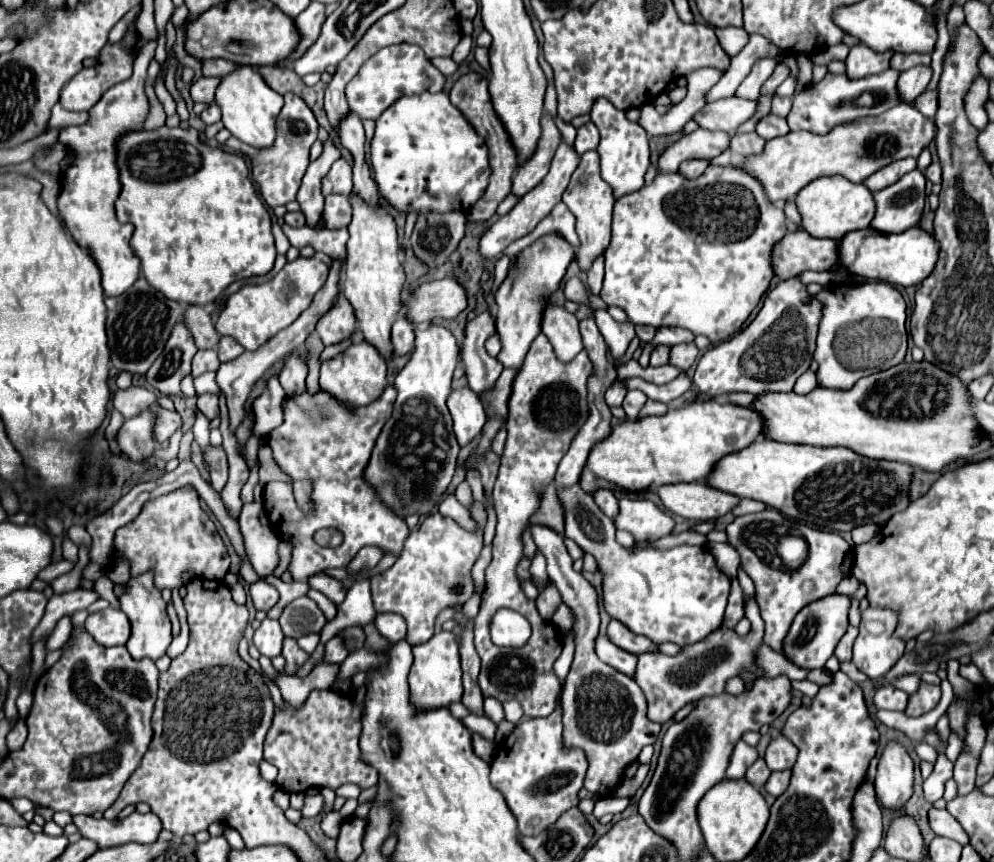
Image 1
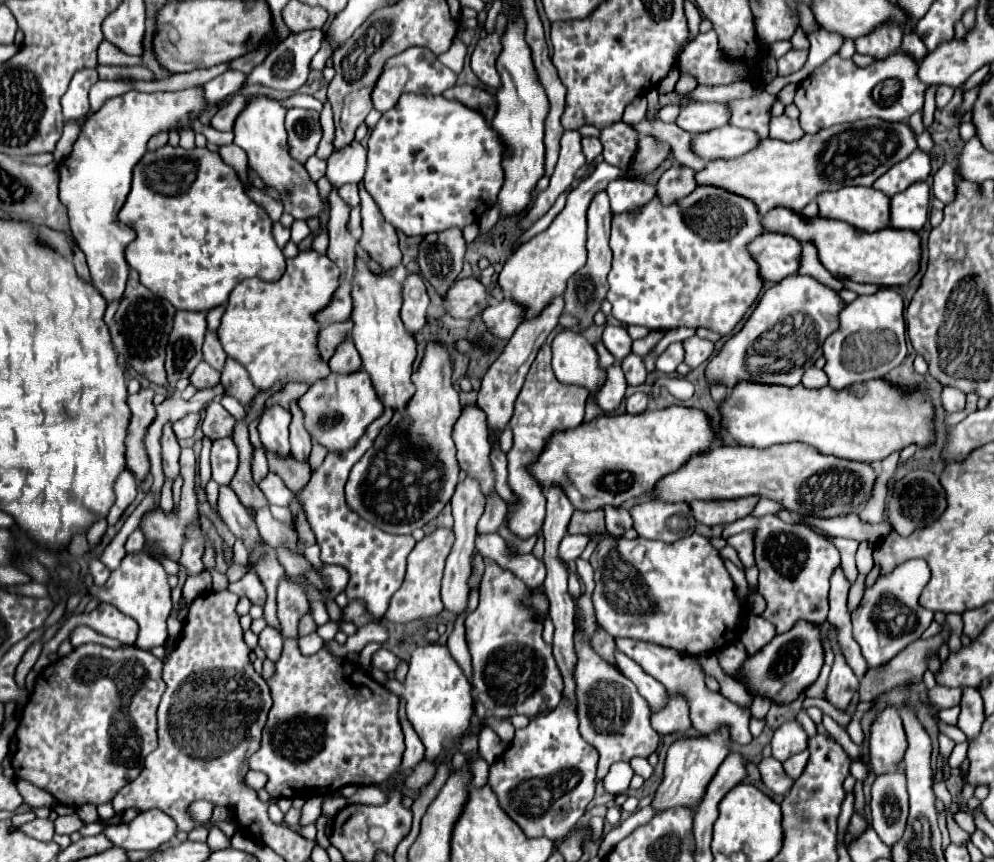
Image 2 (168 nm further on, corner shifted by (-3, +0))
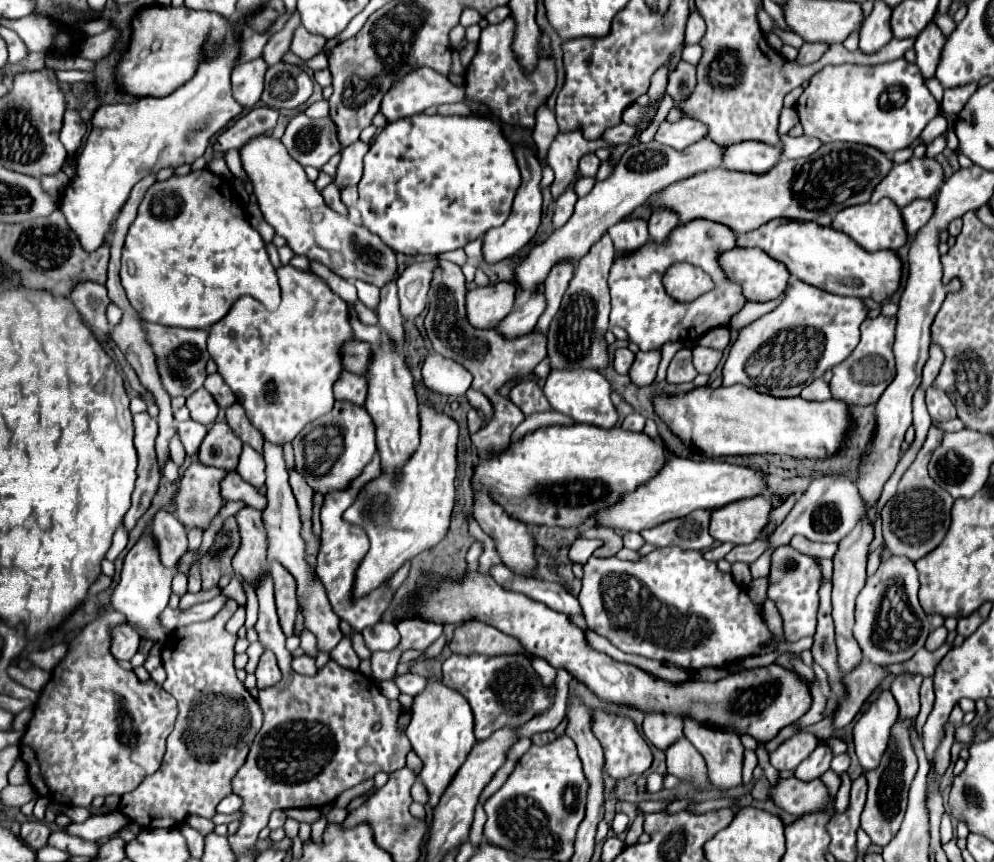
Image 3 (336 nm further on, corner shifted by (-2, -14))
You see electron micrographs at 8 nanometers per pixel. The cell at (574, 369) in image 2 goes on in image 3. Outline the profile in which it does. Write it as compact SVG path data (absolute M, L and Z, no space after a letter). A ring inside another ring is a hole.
M577 368L575 372L551 370L543 384L543 394L555 412L561 412L561 414L573 418L575 422L585 422L585 424L591 424L597 428L611 430L611 428L615 428L615 424L619 420L617 410L611 402L611 386L601 372L585 370L585 368Z

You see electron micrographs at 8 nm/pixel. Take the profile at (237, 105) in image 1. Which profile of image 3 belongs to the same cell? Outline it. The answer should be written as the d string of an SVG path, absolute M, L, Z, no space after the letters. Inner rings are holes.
M271 136L251 138L241 148L241 162L253 182L263 218L287 240L287 246L295 254L321 262L345 280L363 280L377 288L399 278L397 254L365 226L357 226L349 216L331 210L315 184L307 180L303 166L289 156L279 140Z

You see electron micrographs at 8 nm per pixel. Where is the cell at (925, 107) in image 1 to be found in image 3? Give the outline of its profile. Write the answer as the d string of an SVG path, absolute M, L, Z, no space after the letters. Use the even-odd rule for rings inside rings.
M971 82L971 84L963 84L963 86L957 86L957 88L947 88L945 90L945 96L943 96L943 112L947 114L957 114L965 104L967 100L971 98L971 94L977 90L977 82Z

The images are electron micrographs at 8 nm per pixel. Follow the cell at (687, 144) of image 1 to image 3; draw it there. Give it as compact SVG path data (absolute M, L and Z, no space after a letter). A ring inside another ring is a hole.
M745 140L731 144L727 148L727 156L723 158L723 164L727 170L763 174L779 162L781 152L783 152L781 144L771 146L757 140Z

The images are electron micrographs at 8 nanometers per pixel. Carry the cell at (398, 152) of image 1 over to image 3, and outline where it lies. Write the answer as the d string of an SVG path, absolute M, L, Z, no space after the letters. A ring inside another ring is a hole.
M415 114L409 118L399 118L395 122L389 122L383 132L377 134L375 142L371 144L371 150L365 156L365 172L363 178L359 182L359 202L357 202L357 210L361 212L361 220L363 226L367 226L371 232L375 232L387 246L391 246L395 252L401 254L409 254L409 256L439 256L447 250L457 250L463 248L467 242L477 240L481 236L485 236L487 230L501 226L509 212L511 212L511 204L515 198L515 192L521 184L521 174L519 174L519 166L513 154L513 146L511 142L503 136L501 126L497 122L491 122L489 118L483 116L439 116L439 114Z

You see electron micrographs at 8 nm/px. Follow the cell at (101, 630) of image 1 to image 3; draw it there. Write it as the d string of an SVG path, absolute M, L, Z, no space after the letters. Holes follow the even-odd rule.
M119 626L113 634L113 644L111 644L111 652L117 660L131 660L135 656L135 652L139 650L139 640L141 636L129 628L129 626Z

